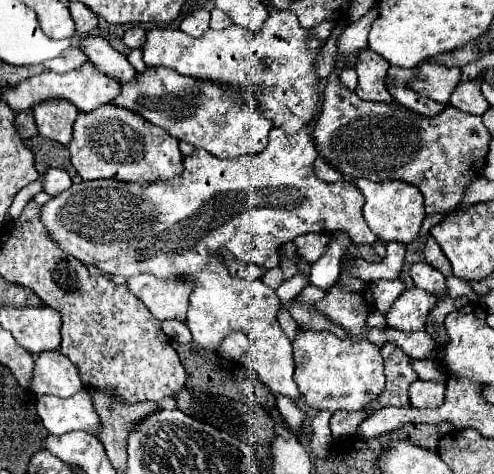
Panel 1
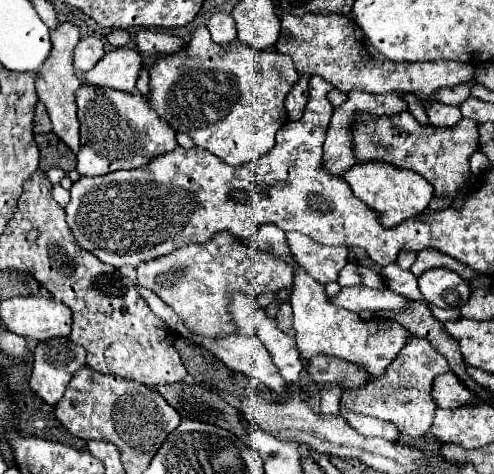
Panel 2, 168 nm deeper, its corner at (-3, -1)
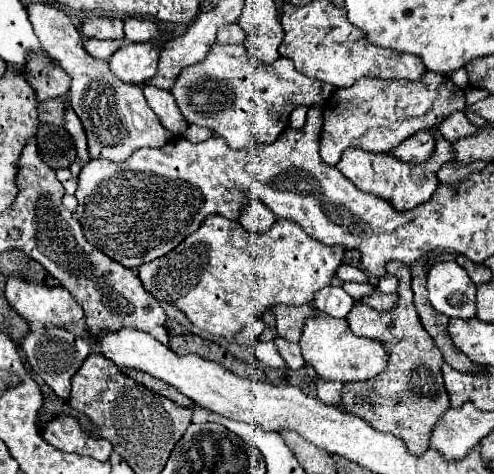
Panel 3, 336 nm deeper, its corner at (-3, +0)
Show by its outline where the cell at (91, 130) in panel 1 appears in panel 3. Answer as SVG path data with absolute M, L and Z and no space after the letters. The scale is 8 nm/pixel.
M31 4L27 10L31 12L35 34L43 42L43 50L57 58L61 68L71 76L69 102L85 128L89 140L89 158L125 162L131 152L139 148L163 148L175 138L173 132L167 130L149 108L141 86L121 82L111 74L107 62L89 58L89 54L83 50L83 38L63 10L55 6L51 8L51 4Z

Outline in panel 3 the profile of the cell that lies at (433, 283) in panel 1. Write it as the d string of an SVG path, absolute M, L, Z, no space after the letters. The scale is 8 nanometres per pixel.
M435 262L427 274L429 302L439 314L451 318L473 318L475 284L457 262Z

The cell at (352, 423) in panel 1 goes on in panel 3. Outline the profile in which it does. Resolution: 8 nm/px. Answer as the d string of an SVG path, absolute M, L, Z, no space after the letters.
M391 260L387 264L387 272L399 278L399 302L395 308L379 314L367 304L353 304L351 312L347 314L347 322L353 328L355 336L369 336L385 342L385 348L389 352L387 368L383 374L371 380L347 382L343 388L343 402L351 414L367 420L375 430L389 432L401 438L413 454L423 454L429 448L435 424L449 408L449 398L441 378L443 354L419 322L419 314L413 306L411 272L407 264Z

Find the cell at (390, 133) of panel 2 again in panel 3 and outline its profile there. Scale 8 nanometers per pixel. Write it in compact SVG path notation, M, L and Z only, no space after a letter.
M421 130L419 134L413 134L411 138L403 140L399 146L395 146L389 154L411 164L423 164L427 162L435 152L435 138L431 132Z

